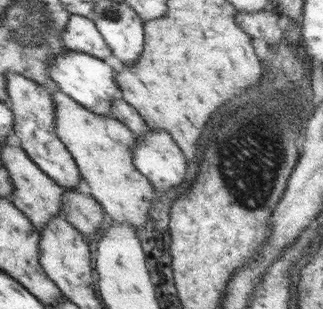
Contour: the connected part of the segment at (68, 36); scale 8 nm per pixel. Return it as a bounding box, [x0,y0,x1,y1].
[61,15,111,60]

